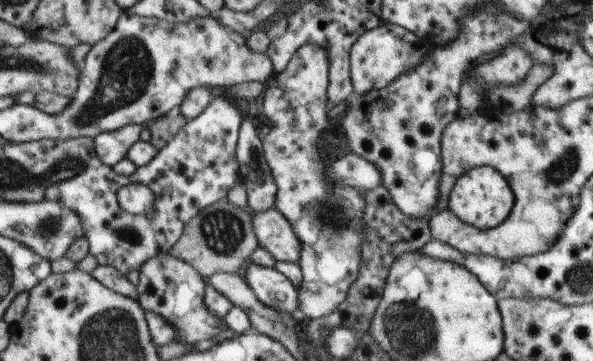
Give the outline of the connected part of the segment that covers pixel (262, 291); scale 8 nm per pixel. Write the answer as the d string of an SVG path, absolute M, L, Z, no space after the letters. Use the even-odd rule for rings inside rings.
M250 264L243 275L262 304L276 310L298 310L299 294L294 290L294 282L279 269Z

